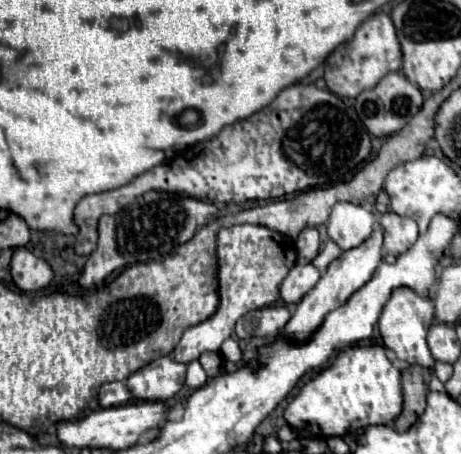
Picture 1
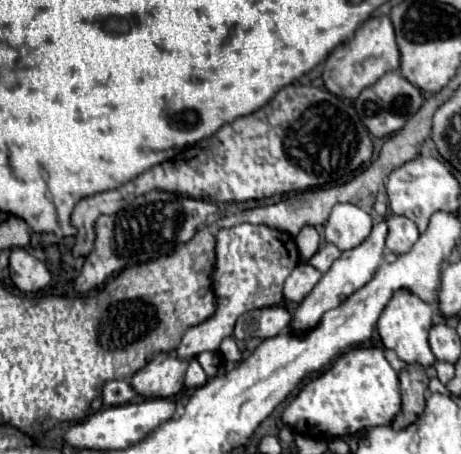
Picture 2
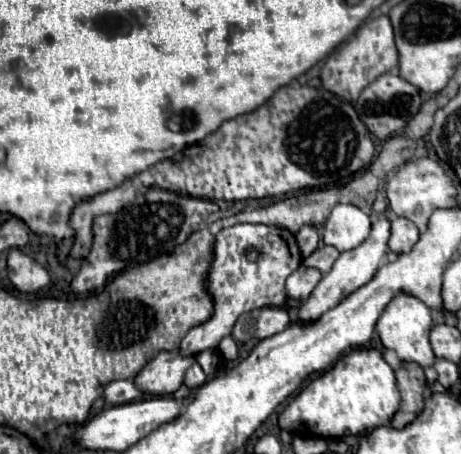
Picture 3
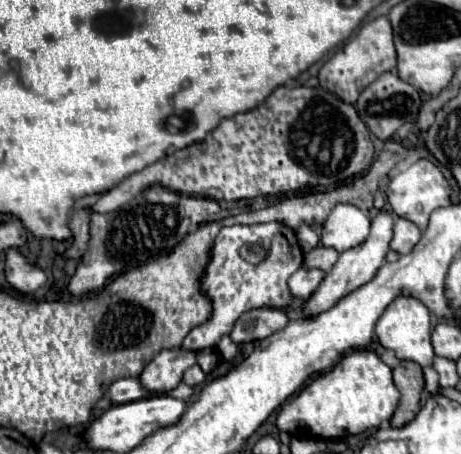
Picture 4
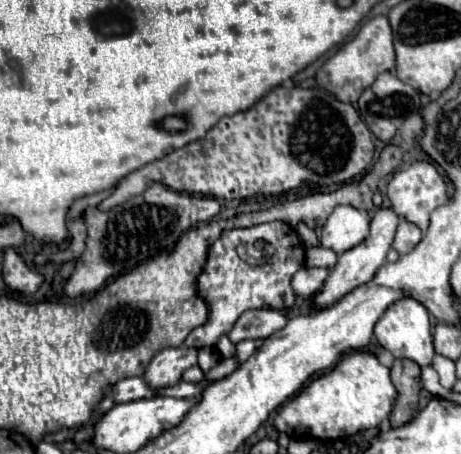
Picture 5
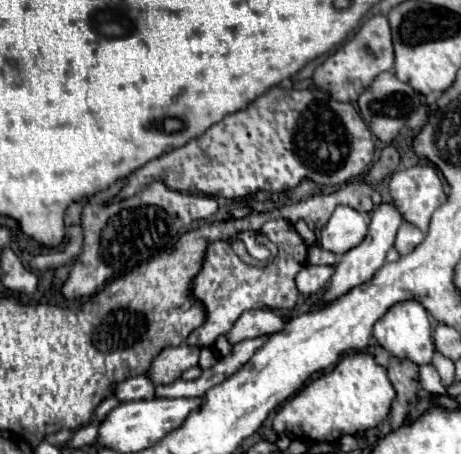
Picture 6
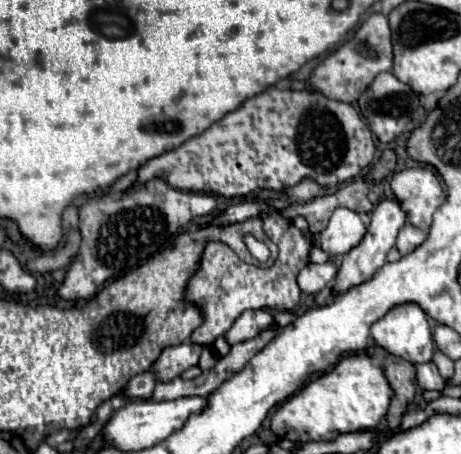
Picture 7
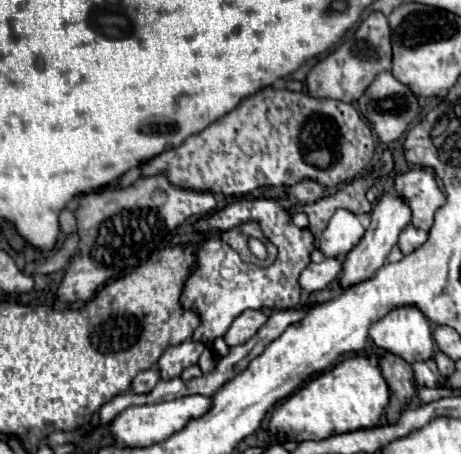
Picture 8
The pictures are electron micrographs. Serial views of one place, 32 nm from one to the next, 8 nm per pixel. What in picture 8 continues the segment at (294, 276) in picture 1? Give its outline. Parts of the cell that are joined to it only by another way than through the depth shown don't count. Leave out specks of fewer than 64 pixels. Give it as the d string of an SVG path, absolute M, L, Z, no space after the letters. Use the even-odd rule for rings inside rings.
M326 258L322 264L308 264L298 278L300 288L306 292L318 292L326 288L334 278L338 278L340 268L342 264L338 258Z

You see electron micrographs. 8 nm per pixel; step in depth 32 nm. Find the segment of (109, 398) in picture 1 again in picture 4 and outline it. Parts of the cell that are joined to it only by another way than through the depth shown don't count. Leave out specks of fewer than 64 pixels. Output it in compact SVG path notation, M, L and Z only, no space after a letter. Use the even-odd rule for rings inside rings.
M124 378L124 380L112 382L106 394L112 404L126 404L126 402L134 402L150 396L136 378Z

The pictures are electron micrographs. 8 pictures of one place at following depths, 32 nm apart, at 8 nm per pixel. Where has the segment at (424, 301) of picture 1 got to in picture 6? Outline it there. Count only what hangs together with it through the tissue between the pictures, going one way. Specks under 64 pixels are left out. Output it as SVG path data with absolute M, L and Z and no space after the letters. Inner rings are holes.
M404 300L394 304L376 324L374 324L374 338L382 348L392 352L396 358L408 358L418 366L430 364L434 356L434 340L432 340L432 326L428 320L428 312L416 300Z

